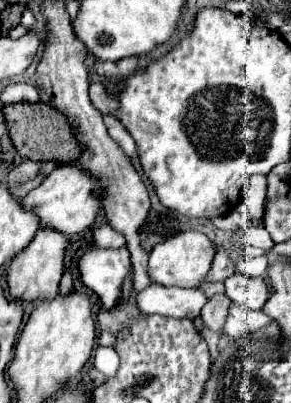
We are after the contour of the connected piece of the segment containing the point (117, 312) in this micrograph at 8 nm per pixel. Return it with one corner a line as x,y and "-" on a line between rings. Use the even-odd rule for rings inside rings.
119,301
111,311
99,309
97,311
97,321
99,321
99,345
115,345
117,331
121,331
127,321
131,321
135,315
139,315
139,309
135,303
129,301

